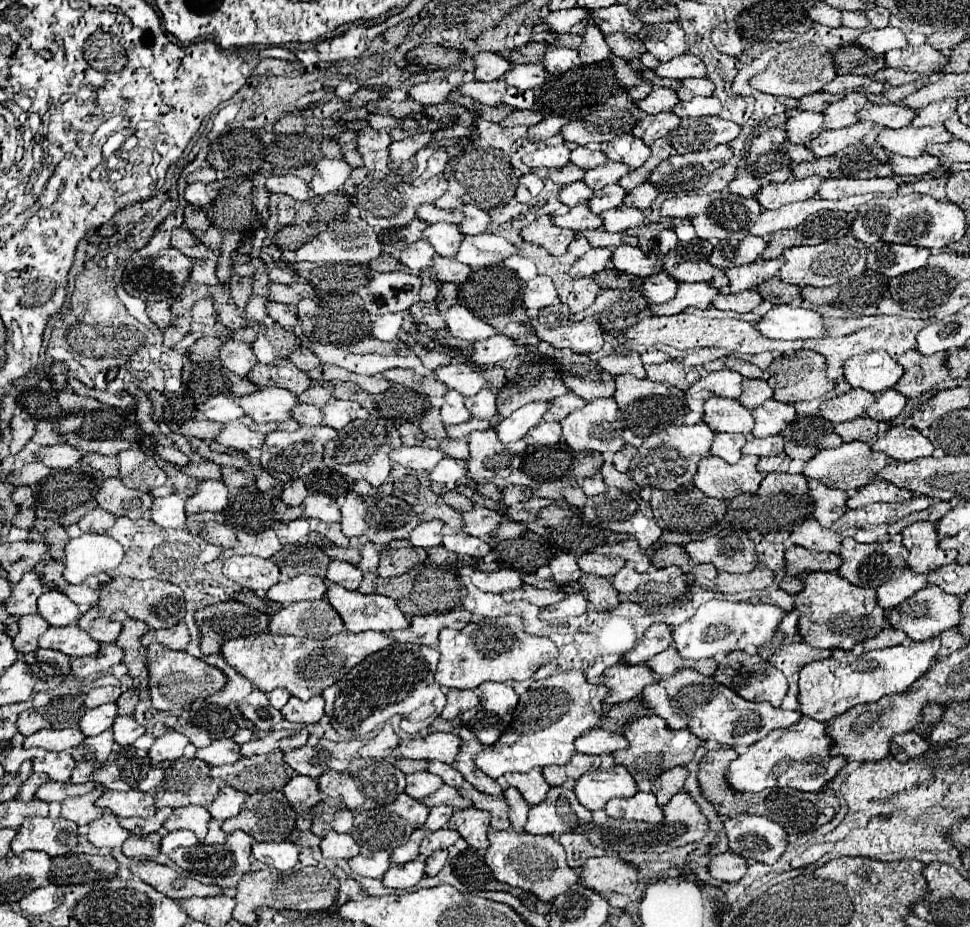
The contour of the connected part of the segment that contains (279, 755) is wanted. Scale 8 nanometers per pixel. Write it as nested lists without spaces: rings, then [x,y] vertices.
[[[274,749],[266,755],[252,755],[240,757],[232,765],[212,767],[212,777],[224,779],[230,787],[242,793],[256,793],[256,791],[272,791],[282,789],[296,771],[284,761],[282,749]]]

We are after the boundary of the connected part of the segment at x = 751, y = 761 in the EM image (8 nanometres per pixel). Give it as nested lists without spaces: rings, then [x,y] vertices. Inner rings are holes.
[[[802,715],[798,723],[788,729],[778,729],[768,733],[758,743],[750,745],[746,753],[734,759],[728,767],[728,783],[736,791],[758,793],[768,787],[792,787],[800,791],[820,791],[828,785],[838,771],[848,763],[844,755],[830,753],[832,737],[826,731],[826,723],[814,721],[808,715]]]

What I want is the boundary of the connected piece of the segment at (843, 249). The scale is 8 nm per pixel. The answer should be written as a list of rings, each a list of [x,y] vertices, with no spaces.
[[[846,235],[842,239],[830,239],[820,245],[810,245],[810,247],[790,247],[784,251],[786,263],[780,269],[780,279],[784,283],[792,283],[800,287],[804,285],[828,287],[828,285],[860,275],[866,269],[866,251],[868,251],[866,245],[852,235]]]

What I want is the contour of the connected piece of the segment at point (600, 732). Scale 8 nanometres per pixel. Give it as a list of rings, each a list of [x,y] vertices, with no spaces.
[[[594,729],[586,733],[584,737],[578,737],[576,749],[578,753],[588,753],[588,755],[602,755],[602,753],[614,753],[620,749],[628,749],[628,739],[622,737],[620,733],[612,733],[606,729]]]

